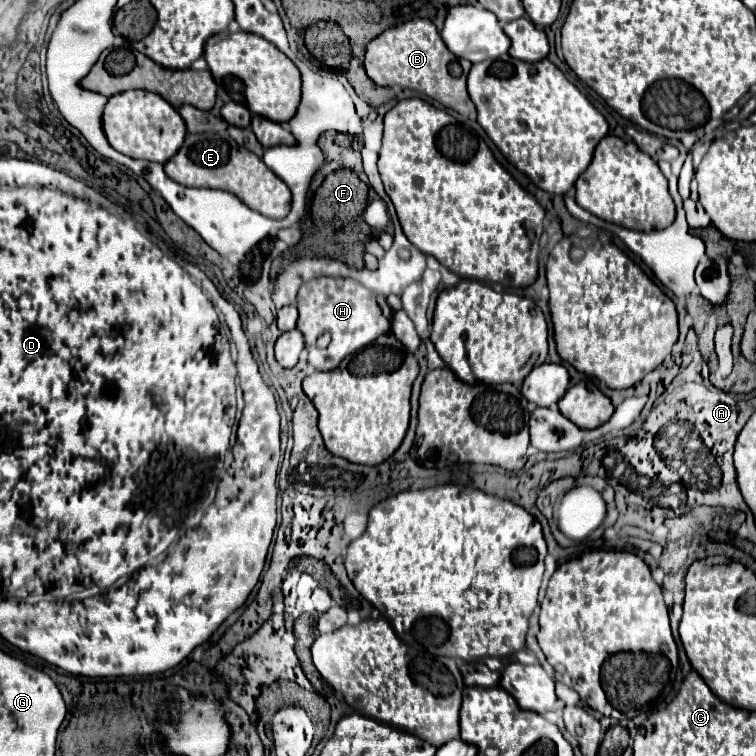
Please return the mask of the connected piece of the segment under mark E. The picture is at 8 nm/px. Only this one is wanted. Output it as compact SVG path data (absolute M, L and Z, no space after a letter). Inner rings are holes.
M196 132L188 134L182 148L164 164L166 174L182 186L206 186L228 190L248 208L268 218L284 218L290 212L288 186L268 170L268 166L250 150L238 146L228 134Z

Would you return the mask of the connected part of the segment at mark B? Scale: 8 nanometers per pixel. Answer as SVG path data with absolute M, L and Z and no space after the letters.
M409 20L384 30L378 38L368 44L364 68L368 78L378 86L402 86L414 92L420 92L446 108L456 110L458 114L476 120L476 108L466 90L466 72L456 72L456 56L446 48L438 28L432 20Z

